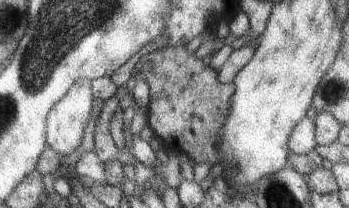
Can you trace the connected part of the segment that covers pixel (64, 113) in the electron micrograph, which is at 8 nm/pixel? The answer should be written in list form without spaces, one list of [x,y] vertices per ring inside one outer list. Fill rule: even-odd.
[[[81,79],[49,112],[48,143],[62,156],[75,153],[81,147],[95,96],[93,80]]]

